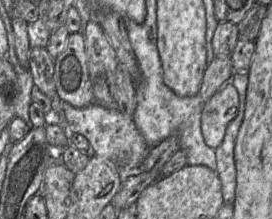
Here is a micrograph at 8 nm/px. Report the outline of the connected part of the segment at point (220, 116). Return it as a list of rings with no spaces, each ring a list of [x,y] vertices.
[[[227,82],[205,104],[202,111],[201,130],[205,143],[216,150],[222,143],[229,123],[239,108],[237,89]]]

